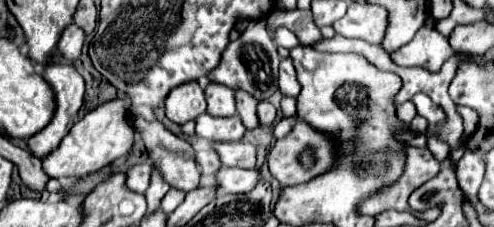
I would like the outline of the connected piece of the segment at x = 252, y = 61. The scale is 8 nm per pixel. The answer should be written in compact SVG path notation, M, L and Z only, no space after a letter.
M252 20L242 36L228 44L220 64L210 72L206 82L220 82L234 90L244 90L256 100L268 100L278 90L278 64L280 58L270 32L266 30L266 20Z

